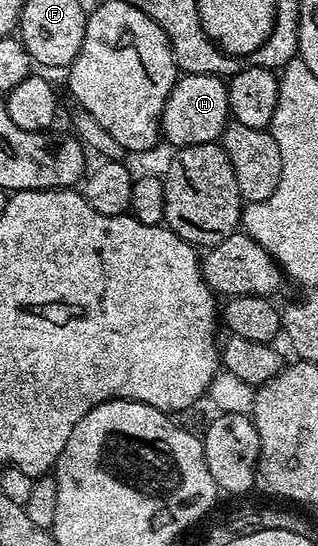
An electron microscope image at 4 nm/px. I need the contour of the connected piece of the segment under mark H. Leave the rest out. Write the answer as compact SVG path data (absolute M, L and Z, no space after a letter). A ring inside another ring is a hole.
M182 74L165 102L161 114L161 134L164 142L169 142L173 149L215 143L220 140L230 119L229 88L222 76Z

